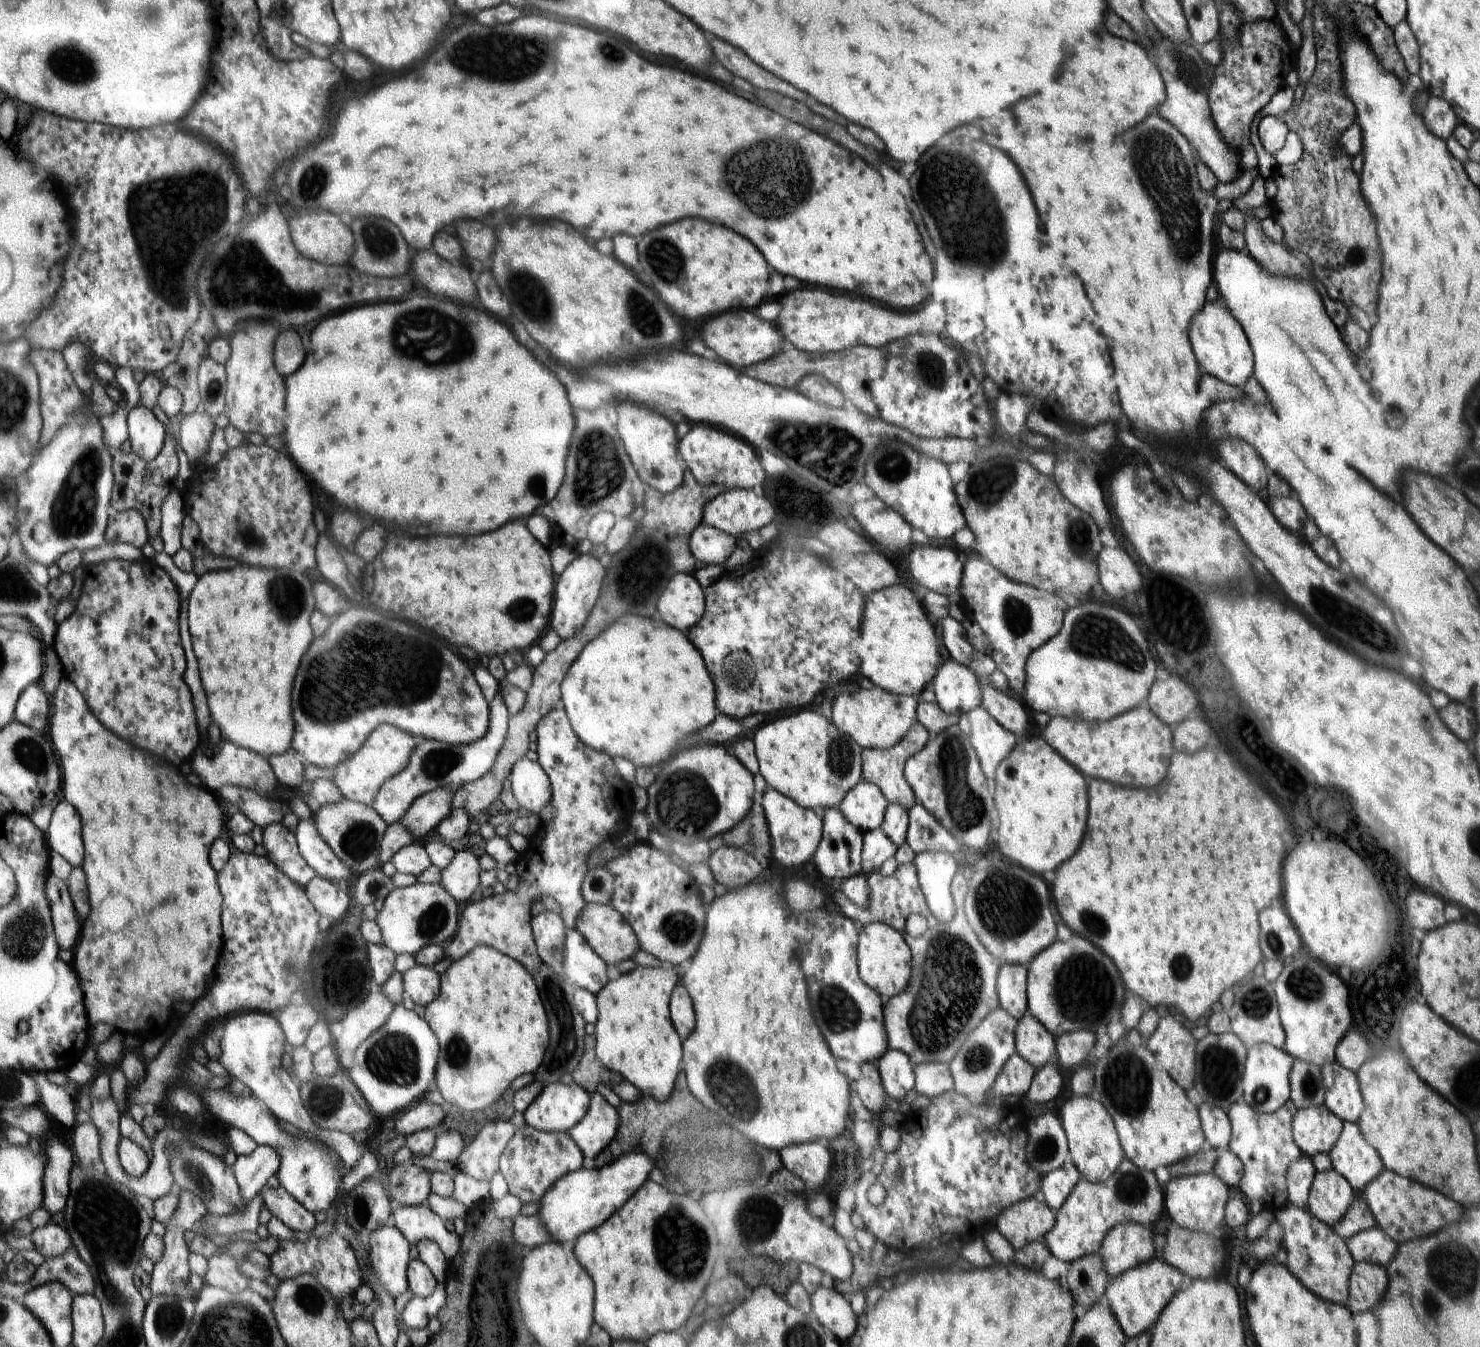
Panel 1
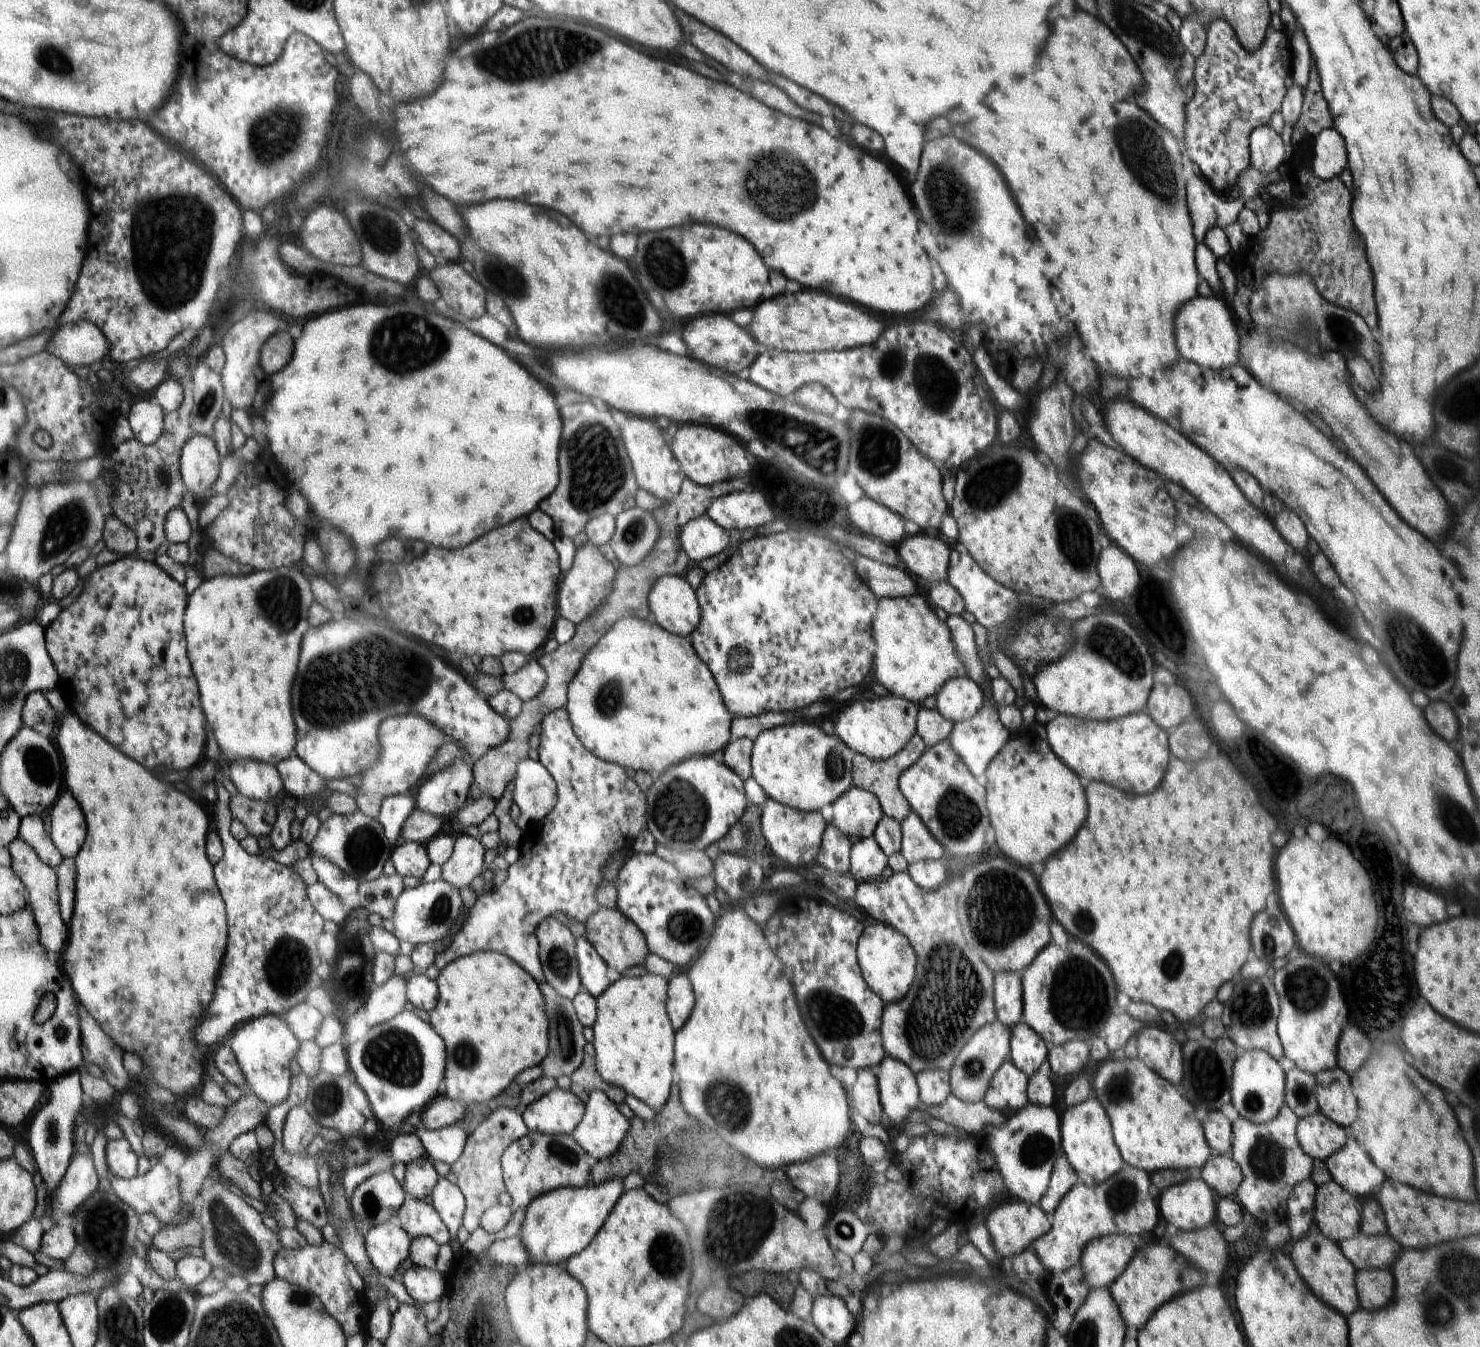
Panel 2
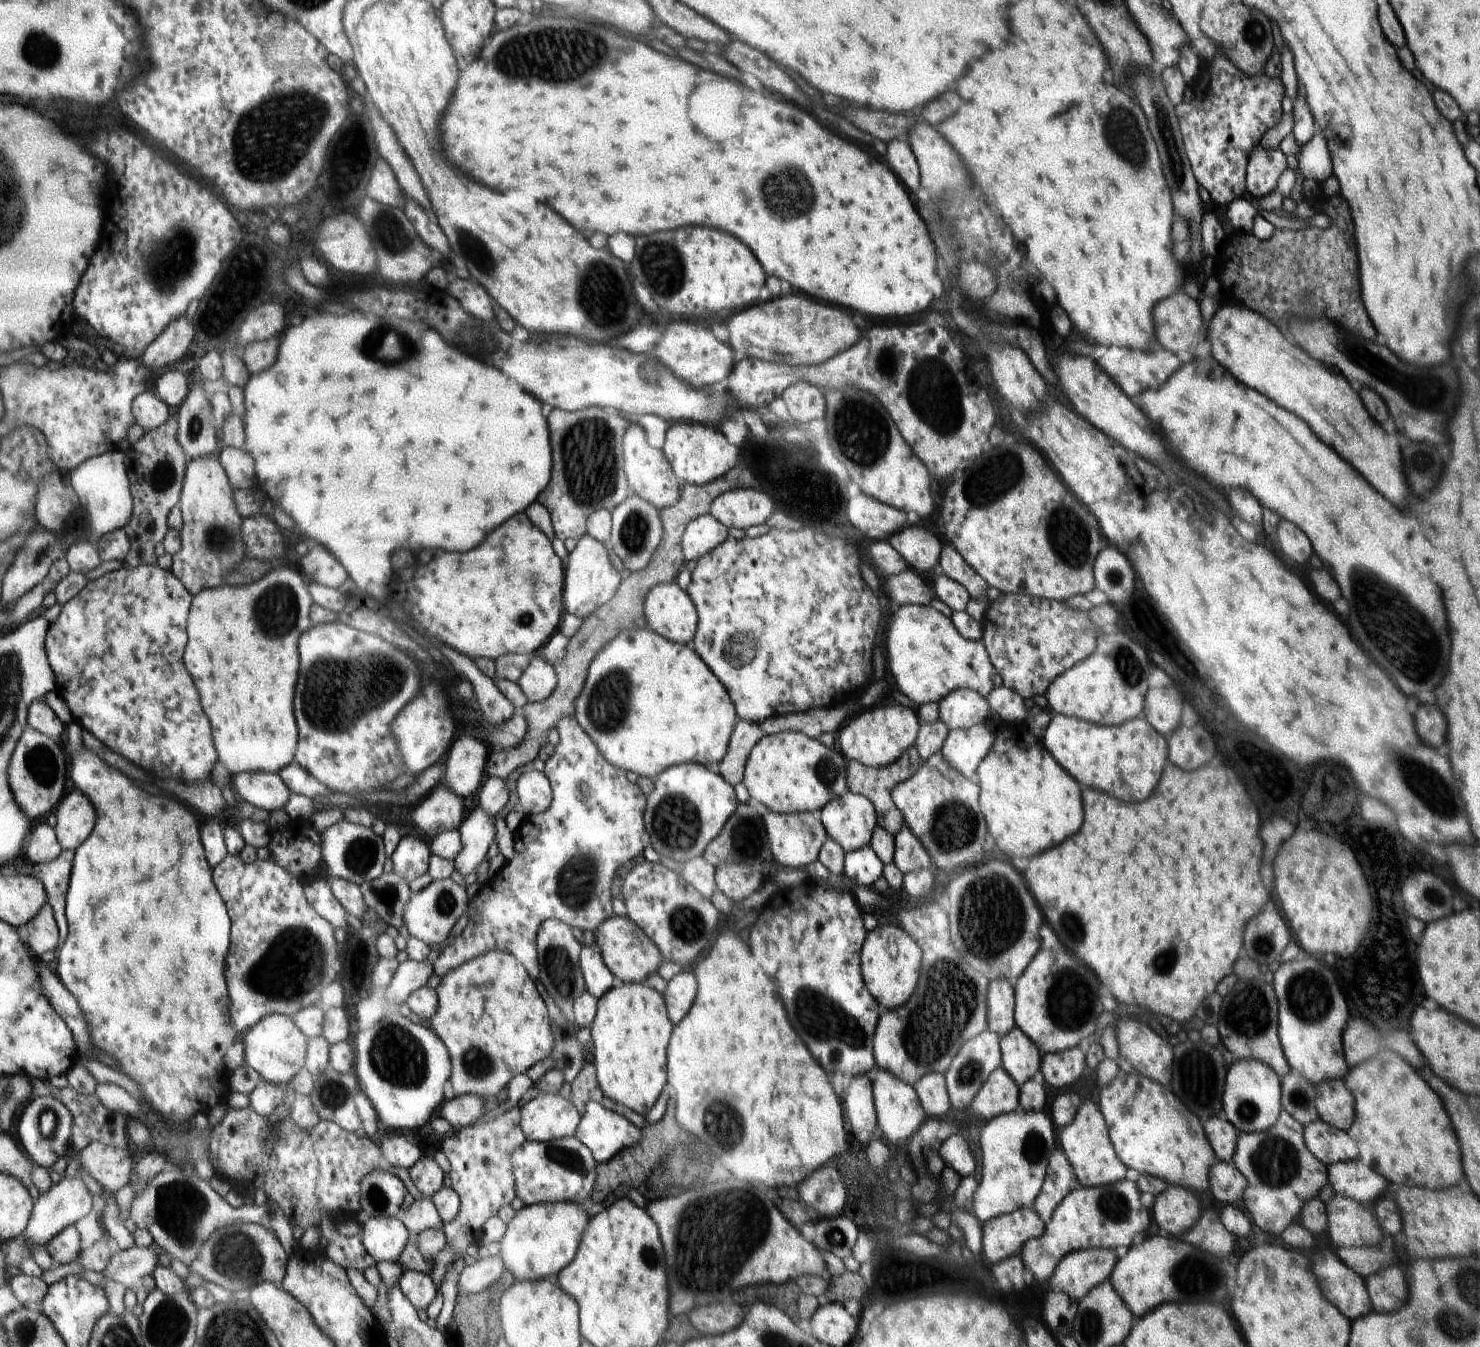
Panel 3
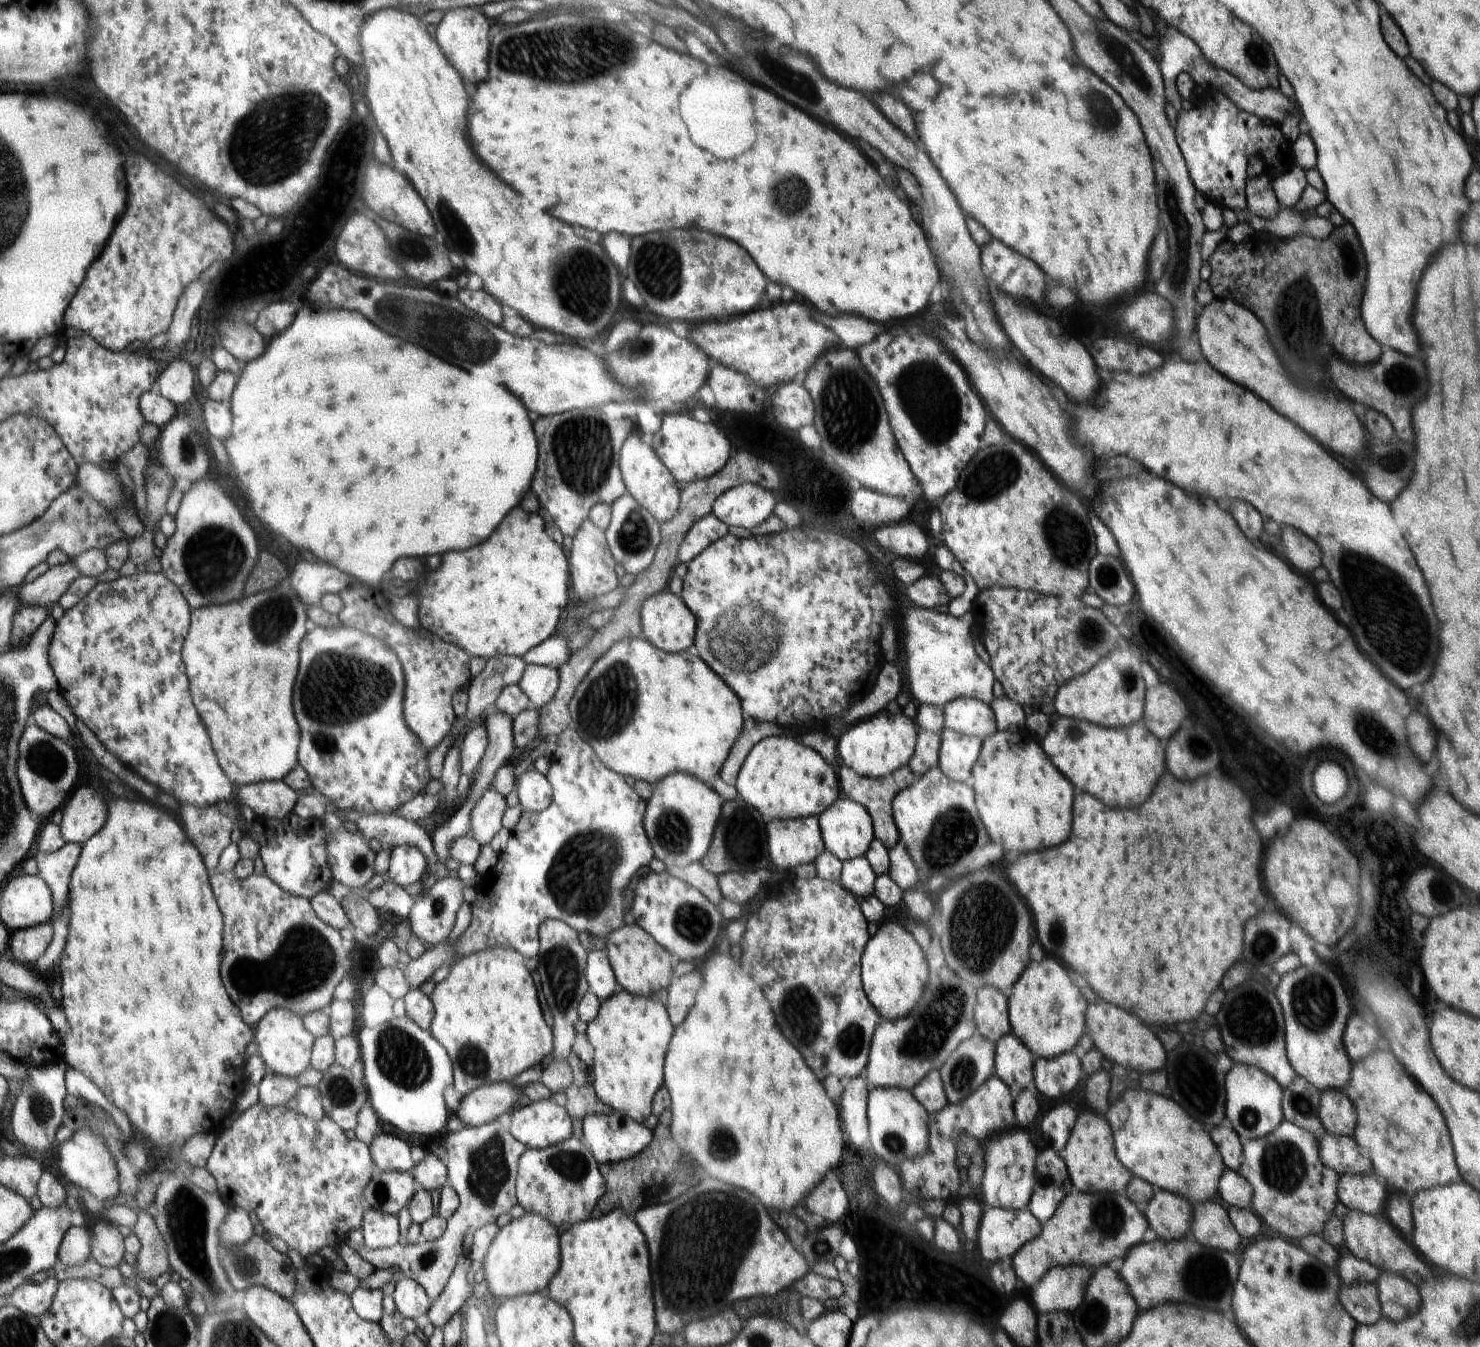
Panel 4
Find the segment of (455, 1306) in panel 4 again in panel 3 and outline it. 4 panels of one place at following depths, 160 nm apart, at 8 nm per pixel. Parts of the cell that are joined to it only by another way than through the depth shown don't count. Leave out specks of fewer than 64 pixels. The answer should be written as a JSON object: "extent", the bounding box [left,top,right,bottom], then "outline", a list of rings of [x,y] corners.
{"extent":[457,1253,505,1294],"outline":[[[483,1253],[479,1258],[468,1260],[458,1276],[457,1294],[478,1294],[496,1283],[505,1271],[503,1260],[499,1255],[487,1256]]]}

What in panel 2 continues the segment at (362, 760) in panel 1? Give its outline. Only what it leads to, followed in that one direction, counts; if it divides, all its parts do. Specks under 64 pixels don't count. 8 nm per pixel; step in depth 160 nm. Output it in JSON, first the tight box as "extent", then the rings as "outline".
{"extent":[355,714,448,819],"outline":[[[405,714],[399,717],[386,718],[381,723],[377,737],[381,743],[377,763],[360,775],[363,782],[357,788],[361,789],[362,794],[355,797],[359,810],[366,816],[375,819],[380,814],[381,803],[386,798],[390,795],[406,794],[412,789],[412,786],[417,787],[428,776],[427,773],[430,772],[430,764],[432,764],[433,758],[438,751],[441,751],[441,746],[446,743],[446,737],[448,738],[447,734],[440,727],[417,714]]]}

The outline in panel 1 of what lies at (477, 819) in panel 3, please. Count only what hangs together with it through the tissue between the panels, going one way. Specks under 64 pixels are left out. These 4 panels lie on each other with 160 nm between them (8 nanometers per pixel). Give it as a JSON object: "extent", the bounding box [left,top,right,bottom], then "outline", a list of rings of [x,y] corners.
{"extent":[441,850,480,900],"outline":[[[456,850],[453,862],[441,871],[441,884],[454,900],[468,900],[480,886],[478,860],[470,850]]]}

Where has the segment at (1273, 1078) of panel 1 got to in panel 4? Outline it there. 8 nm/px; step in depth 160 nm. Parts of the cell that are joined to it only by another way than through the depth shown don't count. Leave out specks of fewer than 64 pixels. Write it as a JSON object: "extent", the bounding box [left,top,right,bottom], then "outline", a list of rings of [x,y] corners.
{"extent":[1226,1063,1285,1142],"outline":[[[1233,1063],[1226,1076],[1227,1125],[1235,1130],[1242,1142],[1269,1135],[1285,1118],[1281,1100],[1283,1088],[1262,1069]]]}

